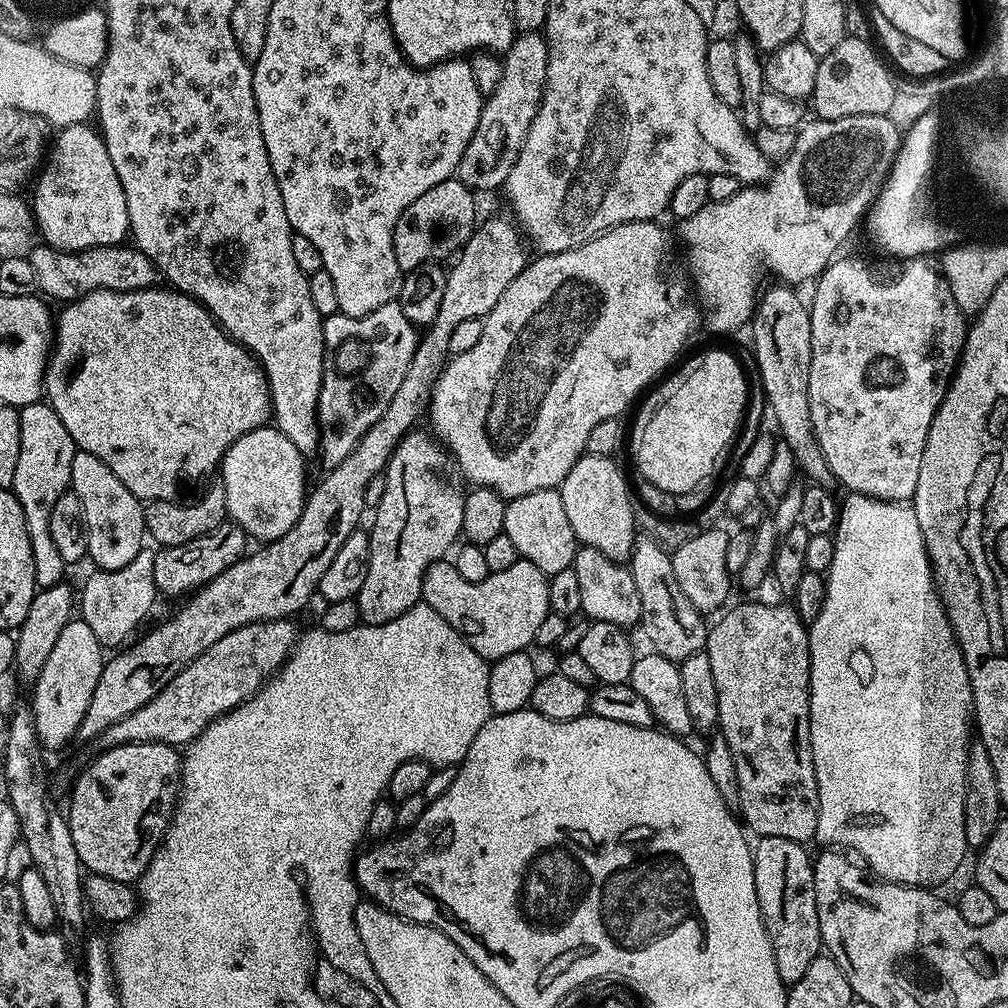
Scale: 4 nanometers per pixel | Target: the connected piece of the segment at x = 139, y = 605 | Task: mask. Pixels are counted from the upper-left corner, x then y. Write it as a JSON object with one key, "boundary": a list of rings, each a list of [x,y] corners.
{"boundary":[[[150,546],[141,548],[134,562],[128,563],[121,570],[93,571],[94,574],[84,584],[80,616],[90,626],[90,630],[103,647],[116,648],[123,645],[127,641],[126,636],[149,612],[154,598],[157,599],[158,593],[153,576],[153,560],[157,551],[153,547],[150,548]]]}

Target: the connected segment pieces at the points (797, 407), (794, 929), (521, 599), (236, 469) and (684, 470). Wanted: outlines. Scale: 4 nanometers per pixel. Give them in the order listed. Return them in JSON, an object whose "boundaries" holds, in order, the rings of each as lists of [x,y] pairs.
{"boundaries":[[[[779,286],[772,288],[765,295],[761,295],[756,311],[750,326],[754,336],[754,350],[756,352],[756,370],[762,374],[765,399],[768,403],[769,411],[774,414],[778,424],[777,429],[781,437],[785,440],[792,438],[806,438],[804,434],[808,432],[810,422],[809,408],[809,368],[812,361],[812,324],[811,313],[807,305],[793,293],[791,287]]],[[[762,836],[755,841],[752,853],[754,886],[758,894],[760,917],[764,919],[764,929],[770,938],[774,966],[778,968],[778,978],[782,978],[782,982],[786,986],[796,984],[798,978],[802,978],[802,974],[806,974],[810,962],[814,962],[814,958],[821,955],[822,952],[822,937],[818,922],[816,895],[814,894],[814,874],[812,873],[814,860],[811,855],[808,857],[806,849],[804,844],[794,842],[790,838]]],[[[436,558],[424,571],[420,594],[423,603],[438,610],[485,662],[525,651],[527,644],[535,641],[538,626],[542,626],[542,618],[550,611],[548,577],[529,560],[516,560],[507,570],[489,572],[482,582],[465,584],[458,583],[456,565],[451,559]]],[[[275,426],[255,428],[228,447],[222,461],[222,483],[231,523],[259,542],[282,538],[298,522],[304,509],[306,458]]],[[[700,352],[689,364],[682,365],[680,372],[675,372],[664,378],[669,380],[661,379],[643,397],[645,400],[640,408],[640,416],[644,421],[637,426],[636,433],[630,436],[630,448],[632,444],[636,451],[637,470],[644,475],[643,479],[647,483],[663,492],[694,490],[698,482],[709,479],[716,463],[731,449],[744,418],[744,409],[748,407],[750,385],[745,369],[740,369],[739,362],[728,352]]]]}

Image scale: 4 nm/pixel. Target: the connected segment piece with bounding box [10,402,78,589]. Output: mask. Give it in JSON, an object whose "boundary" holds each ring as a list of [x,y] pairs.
{"boundary":[[[37,402],[23,405],[20,413],[20,449],[18,450],[18,466],[14,466],[14,478],[10,491],[18,498],[22,506],[22,514],[26,518],[26,528],[30,534],[30,546],[34,554],[34,578],[37,589],[49,588],[65,579],[66,565],[62,554],[54,546],[54,538],[50,538],[50,510],[54,510],[54,502],[63,492],[69,491],[72,483],[72,463],[78,451],[75,442],[70,438],[66,426],[62,426],[62,418],[53,410],[51,403]]]}

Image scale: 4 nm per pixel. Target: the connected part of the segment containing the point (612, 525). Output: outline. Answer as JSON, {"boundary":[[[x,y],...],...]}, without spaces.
{"boundary":[[[585,454],[574,462],[570,474],[558,485],[558,491],[577,541],[610,560],[624,562],[636,547],[638,529],[632,513],[634,496],[628,493],[628,480],[616,462],[611,456]]]}

